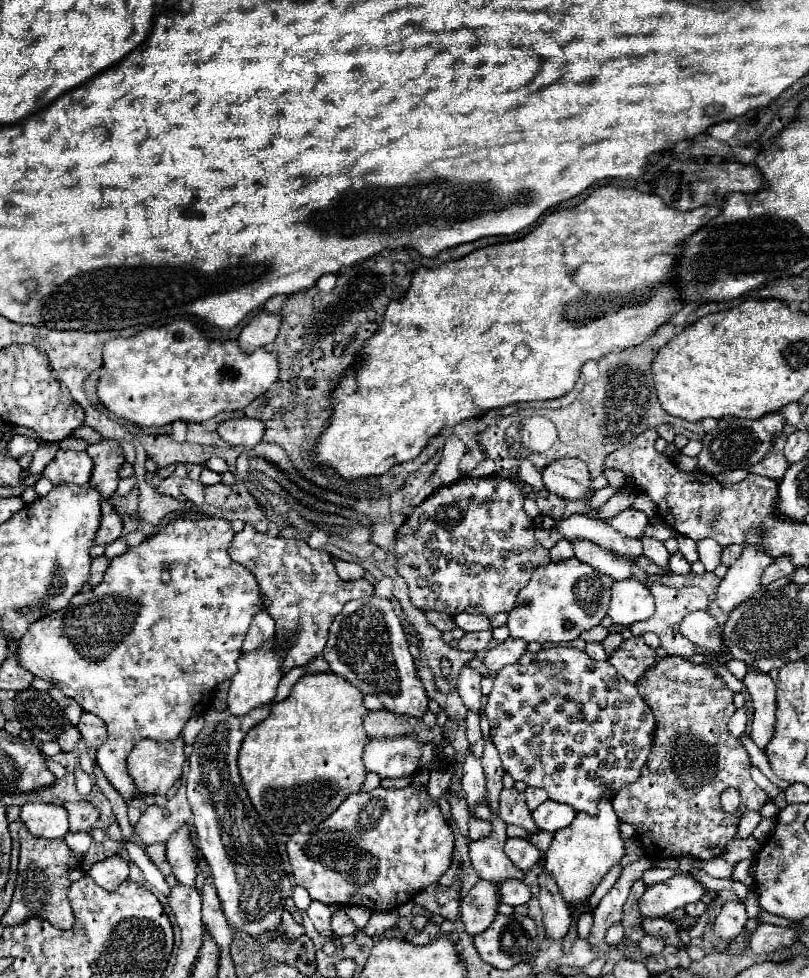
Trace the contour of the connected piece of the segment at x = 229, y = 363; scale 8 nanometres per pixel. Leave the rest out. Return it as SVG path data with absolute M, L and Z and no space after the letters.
M178 318L166 326L149 326L131 336L115 338L103 346L103 376L97 386L101 402L119 418L137 426L165 426L175 420L205 422L219 412L243 410L257 396L265 394L279 378L279 362L273 352L259 348L251 354L239 348L237 340L209 340L203 330L186 318Z

